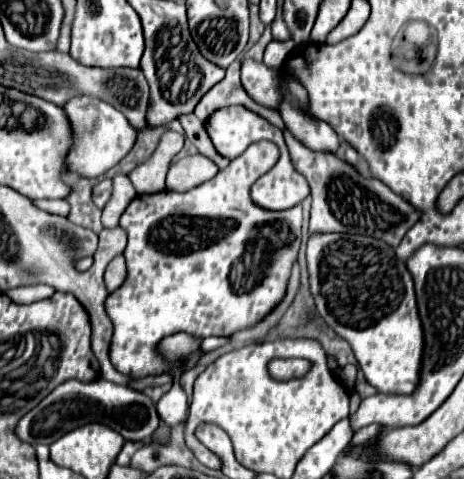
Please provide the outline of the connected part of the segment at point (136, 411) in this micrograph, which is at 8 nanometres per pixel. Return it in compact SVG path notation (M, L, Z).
M69 379L55 387L35 409L31 409L19 421L17 437L31 445L51 445L71 429L83 427L87 423L103 423L115 429L127 441L143 441L155 433L159 425L159 415L155 411L155 403L147 395L131 387L115 385L103 379L95 379L89 383Z

